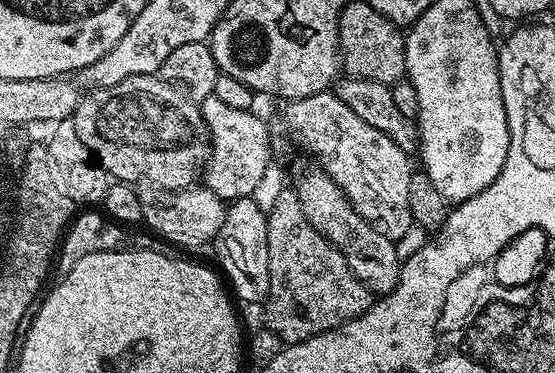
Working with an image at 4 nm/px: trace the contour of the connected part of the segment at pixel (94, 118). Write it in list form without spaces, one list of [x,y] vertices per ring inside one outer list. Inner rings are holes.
[[[136,74],[114,86],[103,86],[94,89],[89,94],[86,93],[82,97],[81,103],[75,108],[71,120],[75,124],[75,132],[79,136],[79,140],[83,140],[83,144],[87,144],[87,148],[92,152],[93,157],[100,162],[101,167],[108,172],[110,179],[119,182],[128,182],[130,184],[145,182],[141,184],[152,184],[159,190],[188,190],[196,183],[193,182],[196,178],[198,181],[202,177],[205,163],[209,160],[209,129],[201,115],[200,105],[192,102],[184,90],[178,88],[174,83],[165,81],[164,78],[157,74]]]

